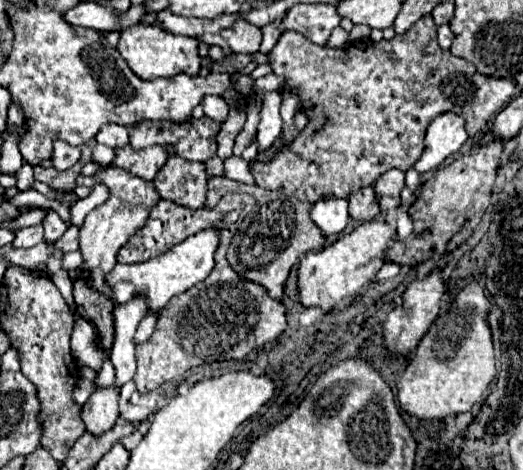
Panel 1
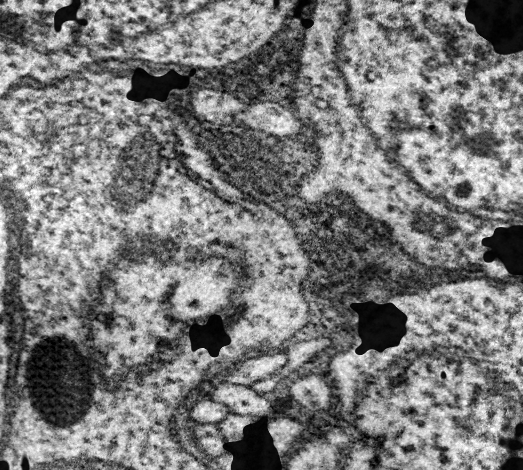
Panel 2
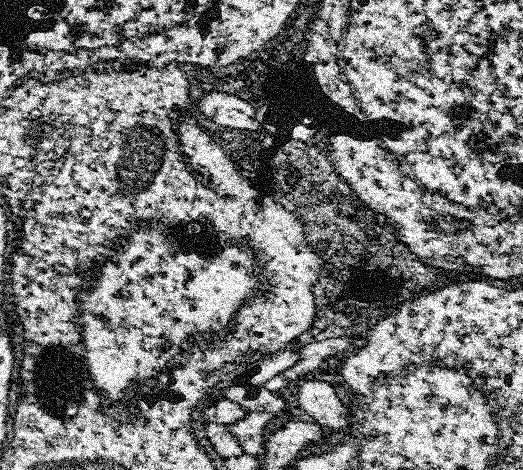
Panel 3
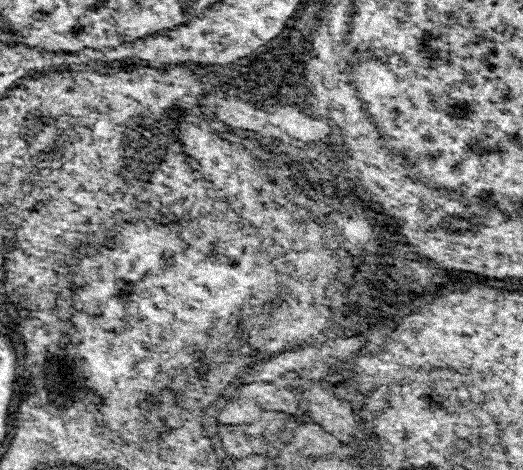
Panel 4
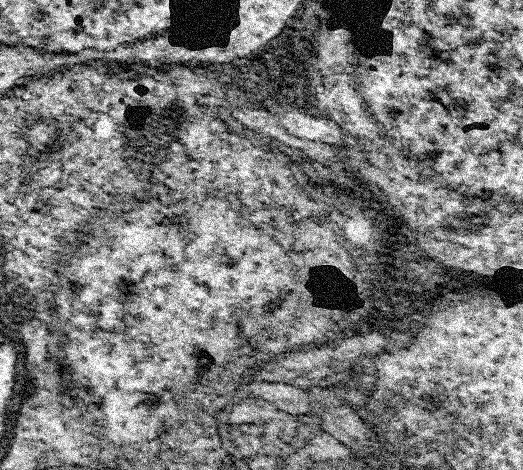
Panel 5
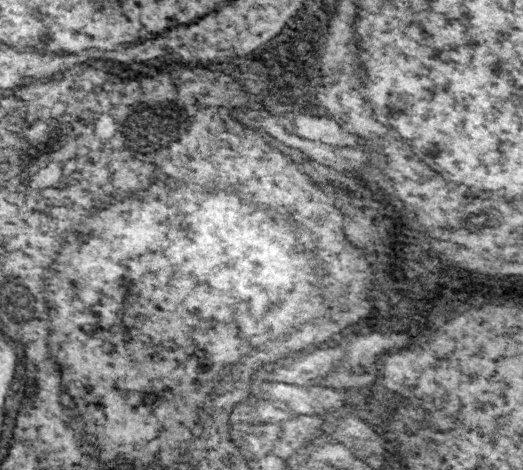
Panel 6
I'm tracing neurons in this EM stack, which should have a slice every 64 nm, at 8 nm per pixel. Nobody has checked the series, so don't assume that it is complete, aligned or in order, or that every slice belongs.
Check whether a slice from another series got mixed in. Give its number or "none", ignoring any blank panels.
1

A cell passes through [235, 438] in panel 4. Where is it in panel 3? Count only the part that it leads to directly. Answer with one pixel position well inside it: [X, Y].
[225, 445]

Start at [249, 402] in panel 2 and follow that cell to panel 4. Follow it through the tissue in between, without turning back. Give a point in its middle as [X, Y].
[285, 401]

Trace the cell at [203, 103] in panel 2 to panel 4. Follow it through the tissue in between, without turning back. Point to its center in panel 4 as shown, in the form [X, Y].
[240, 115]

